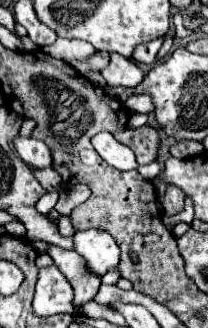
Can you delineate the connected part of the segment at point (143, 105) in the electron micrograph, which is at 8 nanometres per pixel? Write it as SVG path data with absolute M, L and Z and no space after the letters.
M139 94L131 96L125 102L125 107L129 110L134 110L135 112L142 114L149 114L151 112L154 112L155 110L152 98L147 94Z

